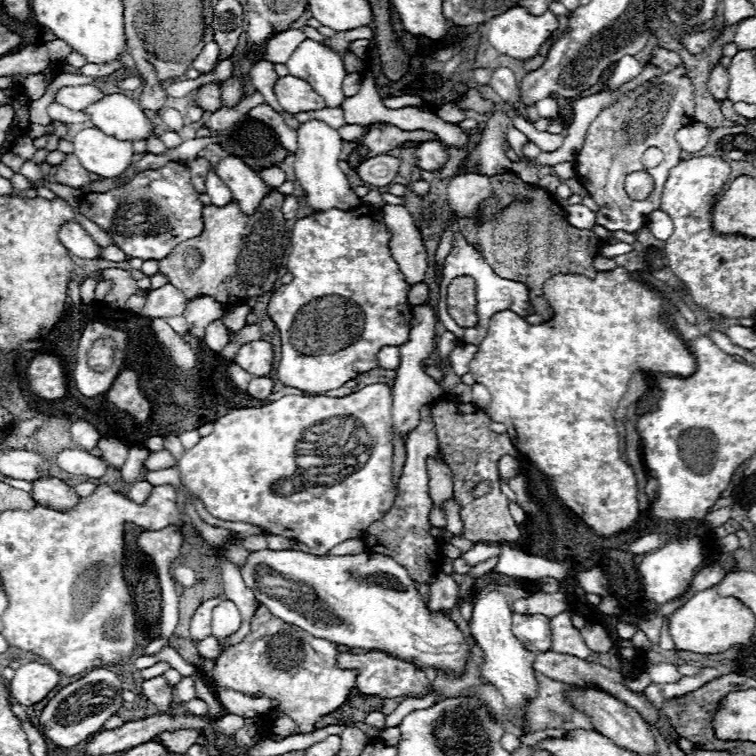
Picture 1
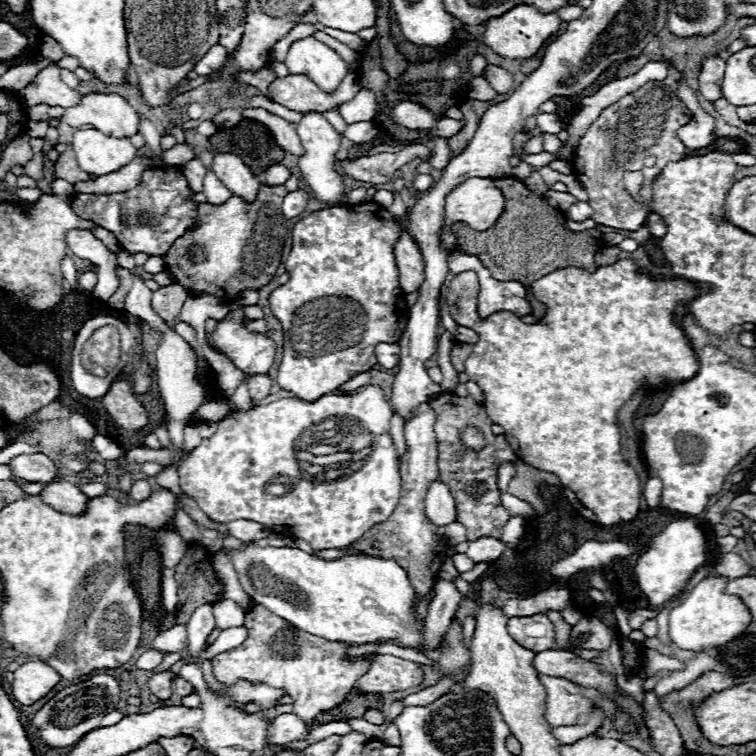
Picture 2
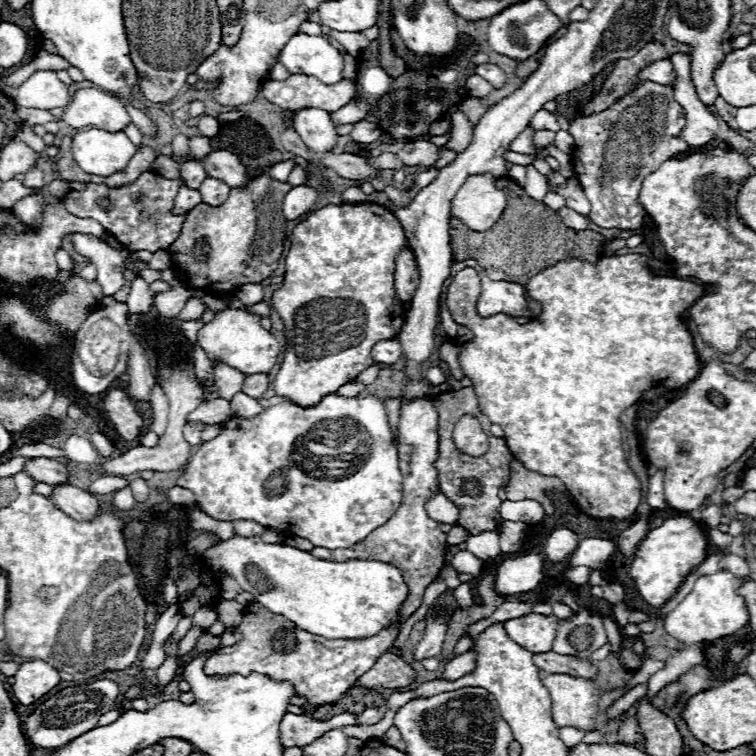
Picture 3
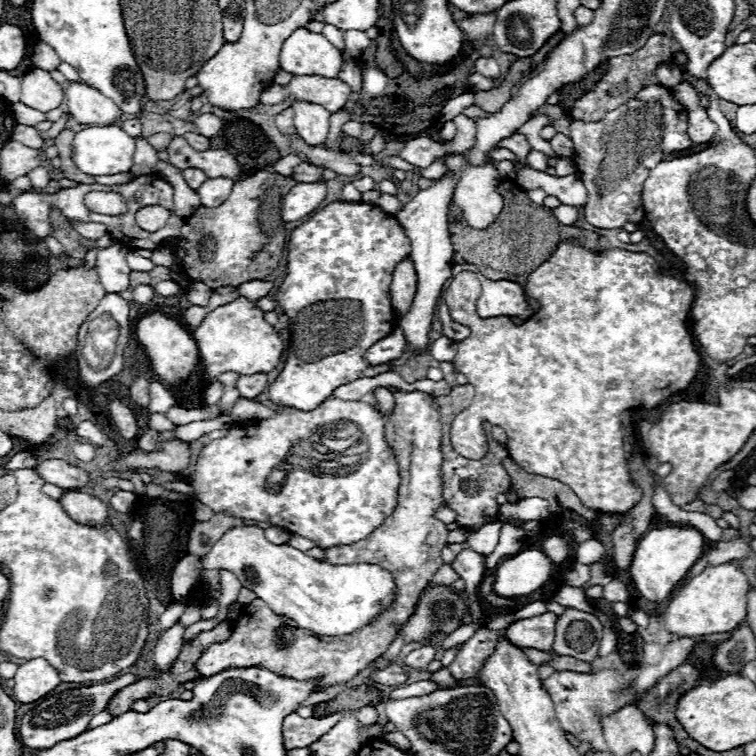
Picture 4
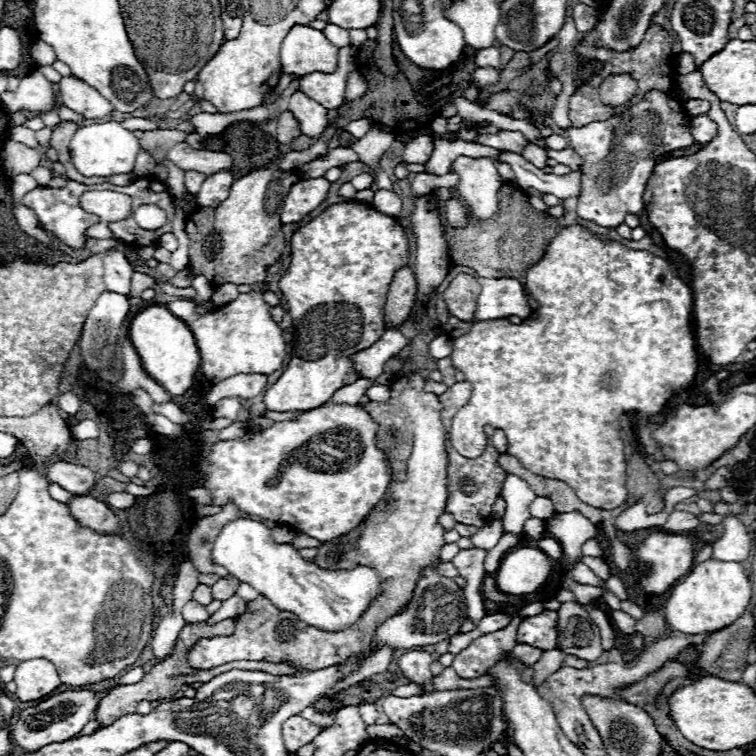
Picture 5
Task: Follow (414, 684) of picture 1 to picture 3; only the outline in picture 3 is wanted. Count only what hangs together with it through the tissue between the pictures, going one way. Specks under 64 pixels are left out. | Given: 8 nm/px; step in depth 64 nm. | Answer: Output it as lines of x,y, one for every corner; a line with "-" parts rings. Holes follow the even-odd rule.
382,654
378,662
360,676
360,686
364,688
404,688
410,686
416,678
416,672
396,654

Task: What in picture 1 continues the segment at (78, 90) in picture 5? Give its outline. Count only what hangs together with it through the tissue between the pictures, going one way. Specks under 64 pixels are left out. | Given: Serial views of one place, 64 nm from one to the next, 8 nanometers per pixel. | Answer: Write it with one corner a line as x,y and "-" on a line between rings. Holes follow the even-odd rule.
108,94
102,100
86,106
82,112
90,116
90,122
98,130
118,140
132,142
146,138
152,130
152,122
144,116
140,106
122,94

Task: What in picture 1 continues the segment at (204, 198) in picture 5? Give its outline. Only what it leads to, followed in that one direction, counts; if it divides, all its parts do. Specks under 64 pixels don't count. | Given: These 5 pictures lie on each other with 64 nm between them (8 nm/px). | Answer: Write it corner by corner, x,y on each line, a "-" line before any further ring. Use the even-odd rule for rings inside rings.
210,170
206,176
206,194
210,196
214,206
226,206
232,200
228,186
214,174
214,170

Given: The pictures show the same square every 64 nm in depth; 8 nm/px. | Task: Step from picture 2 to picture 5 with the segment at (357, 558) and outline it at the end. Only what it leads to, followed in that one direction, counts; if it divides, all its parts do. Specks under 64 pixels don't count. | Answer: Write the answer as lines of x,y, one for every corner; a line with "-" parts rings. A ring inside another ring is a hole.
236,518
228,522
216,536
212,560
224,566
232,576
252,584
272,604
294,612
310,626
324,630
340,630
360,618
370,600
378,594
378,576
366,566
354,570
322,570
300,558
292,544
278,544
270,536
270,528
252,518

